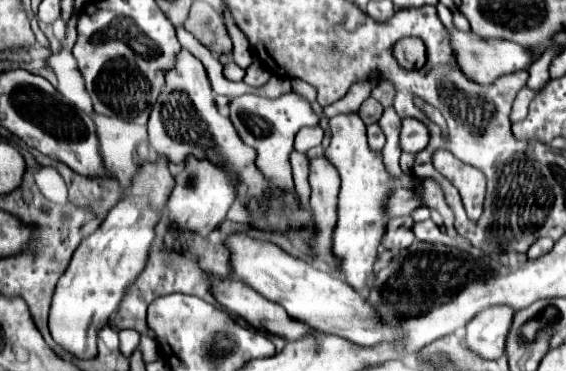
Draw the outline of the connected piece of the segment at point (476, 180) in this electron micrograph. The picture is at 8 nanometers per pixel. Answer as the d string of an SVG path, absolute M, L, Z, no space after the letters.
M437 149L433 153L433 167L457 187L467 215L471 219L479 219L485 199L485 177L481 175L481 171L461 163L447 149Z

